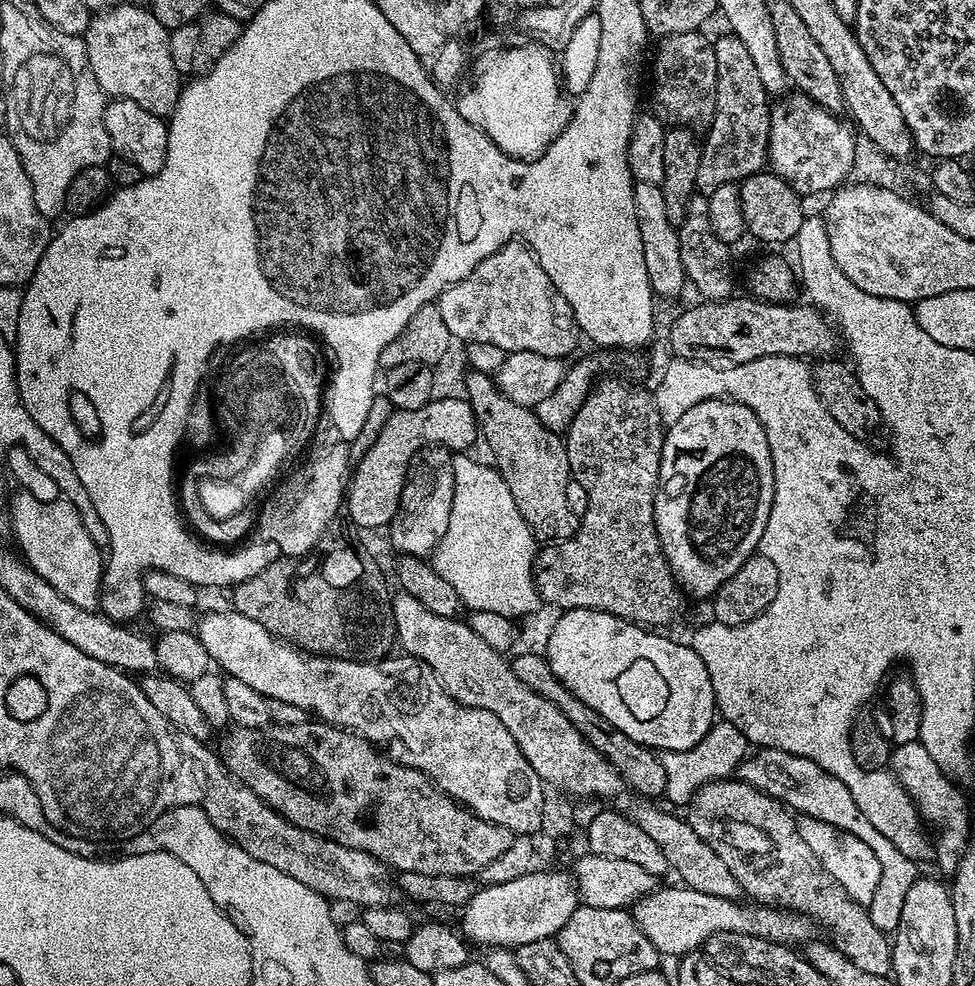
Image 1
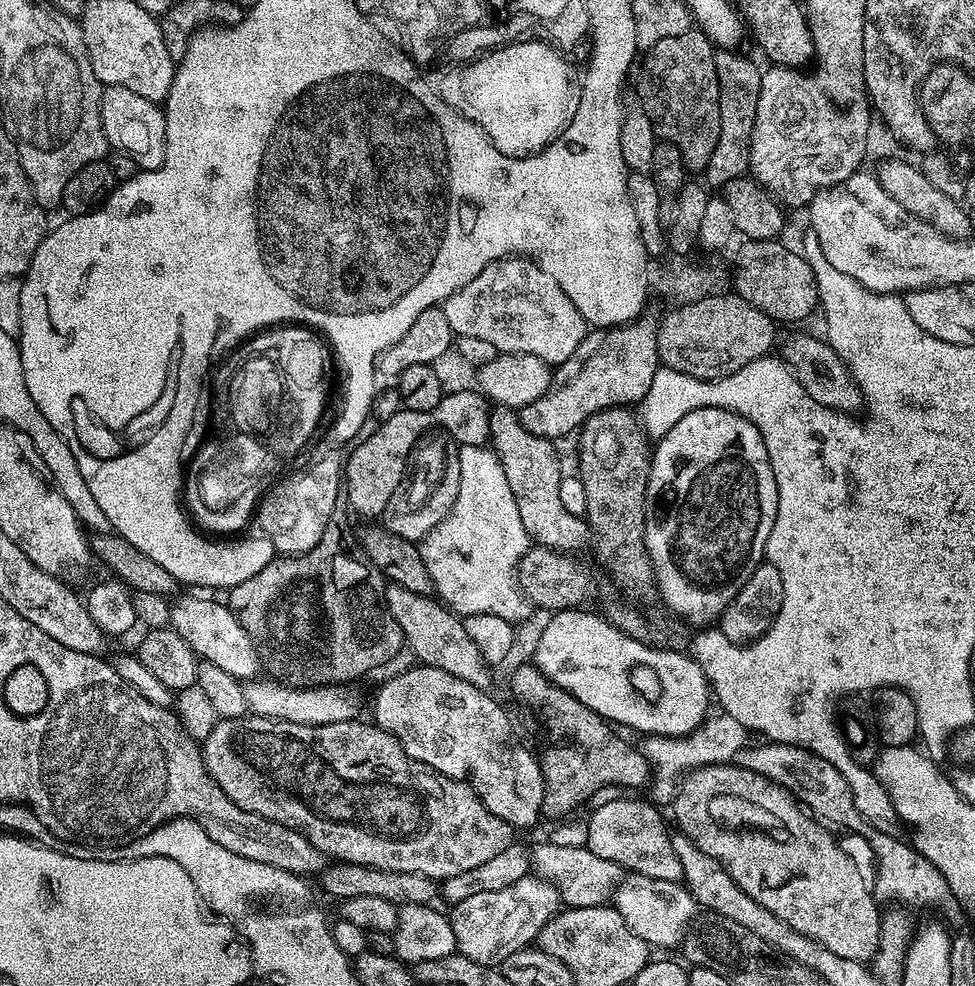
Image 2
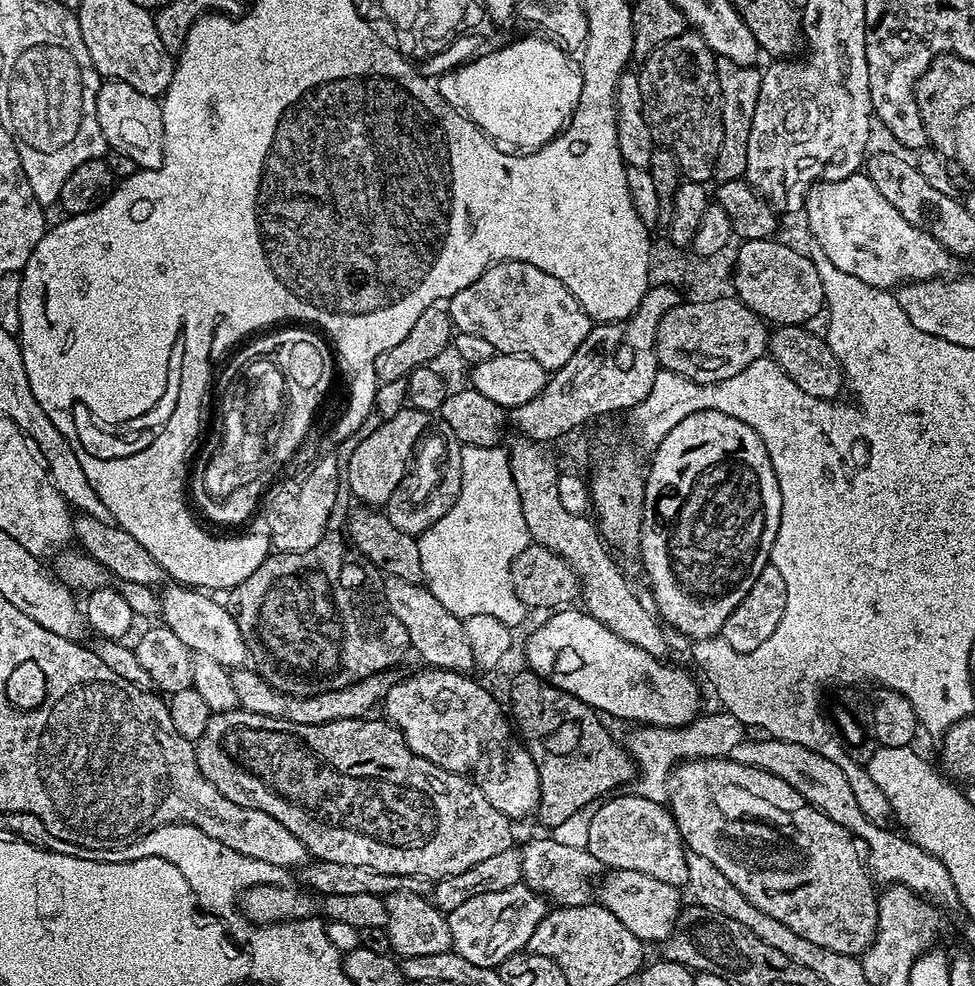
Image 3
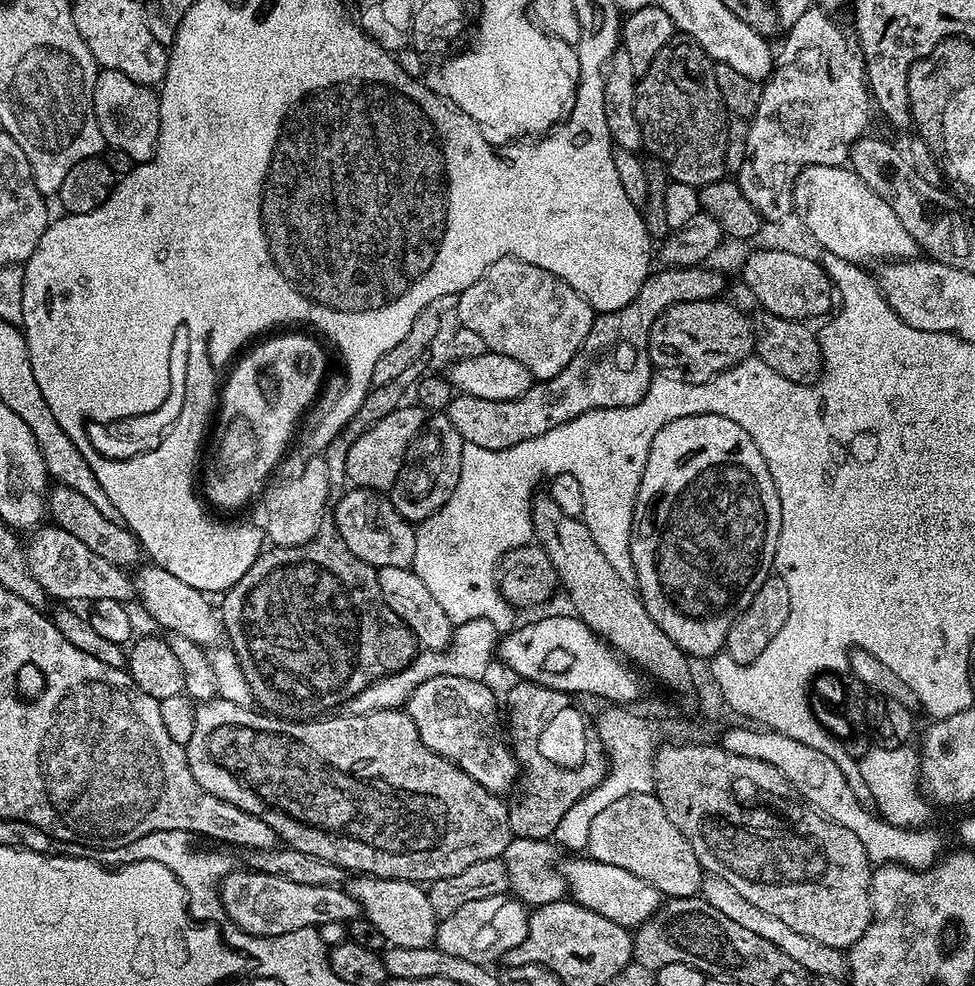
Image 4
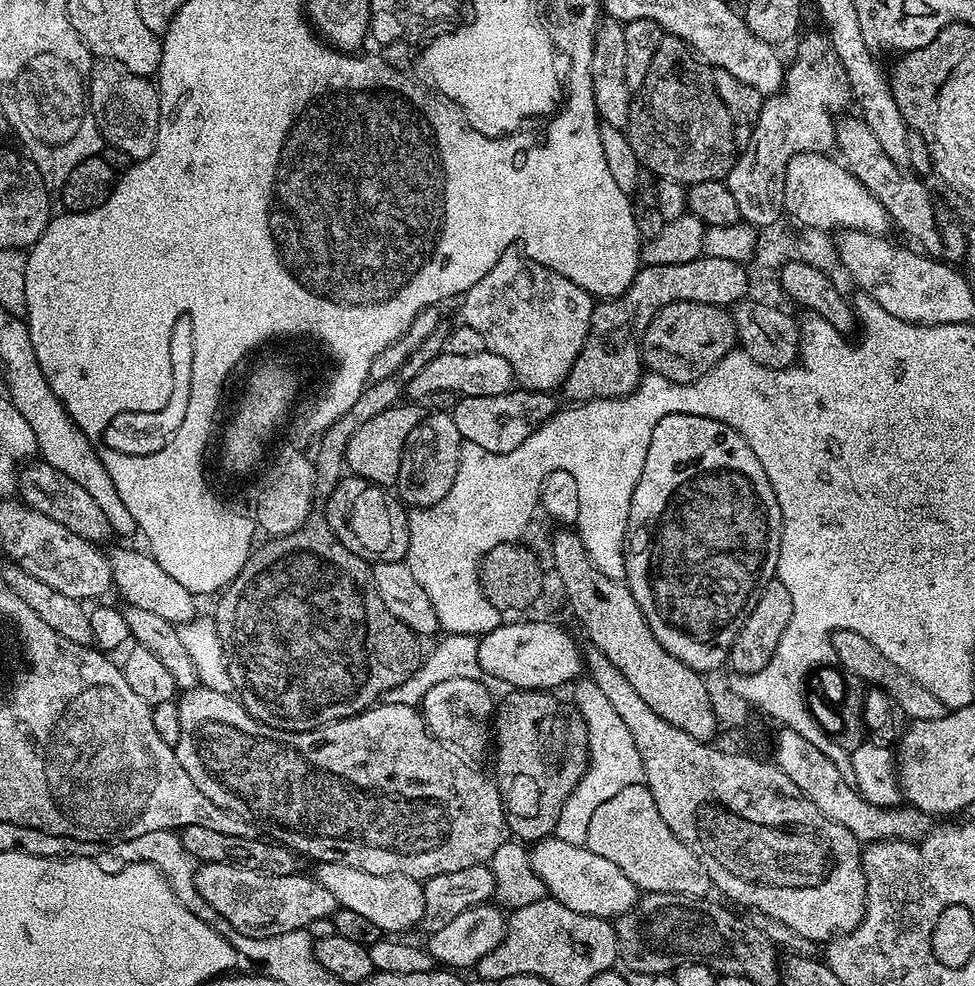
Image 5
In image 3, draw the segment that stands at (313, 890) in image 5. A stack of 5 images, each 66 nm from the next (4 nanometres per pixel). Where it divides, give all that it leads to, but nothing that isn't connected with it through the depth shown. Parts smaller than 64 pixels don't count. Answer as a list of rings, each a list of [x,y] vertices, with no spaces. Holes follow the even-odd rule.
[[[254,884],[242,893],[242,911],[252,923],[267,926],[286,920],[307,920],[319,914],[325,921],[337,920],[358,929],[366,926],[387,928],[388,911],[384,900],[374,894],[334,894],[317,896],[308,890],[292,893],[291,887],[278,884]]]

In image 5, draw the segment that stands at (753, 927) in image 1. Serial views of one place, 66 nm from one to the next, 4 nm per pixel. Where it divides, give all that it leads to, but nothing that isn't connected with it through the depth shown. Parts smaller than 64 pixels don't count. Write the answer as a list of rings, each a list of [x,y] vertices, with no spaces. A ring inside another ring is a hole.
[[[555,838],[537,840],[531,845],[532,869],[542,878],[544,891],[551,899],[578,910],[578,914],[615,918],[636,905],[638,889],[614,862],[594,854],[583,844],[571,844]]]

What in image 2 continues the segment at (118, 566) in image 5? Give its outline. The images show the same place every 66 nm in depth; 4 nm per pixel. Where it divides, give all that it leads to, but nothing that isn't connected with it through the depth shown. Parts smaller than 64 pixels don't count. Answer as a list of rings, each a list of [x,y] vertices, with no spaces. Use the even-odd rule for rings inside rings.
[[[188,596],[185,600],[177,599],[172,604],[171,627],[176,633],[196,652],[201,661],[226,670],[226,674],[235,676],[241,682],[247,682],[259,677],[260,656],[255,639],[238,622],[238,618],[232,613],[227,603],[216,600],[203,600],[200,596]]]

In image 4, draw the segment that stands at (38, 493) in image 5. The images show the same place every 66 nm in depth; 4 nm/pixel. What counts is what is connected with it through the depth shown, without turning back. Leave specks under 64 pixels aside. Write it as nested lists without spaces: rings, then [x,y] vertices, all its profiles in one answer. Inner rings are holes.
[[[56,486],[47,493],[46,512],[55,527],[66,530],[66,534],[74,534],[78,542],[90,546],[90,550],[106,558],[106,562],[125,570],[135,569],[141,563],[142,549],[135,532],[129,532],[120,520],[106,518],[106,514],[102,514],[102,510],[98,510],[90,498],[82,498],[82,494],[71,486]]]

